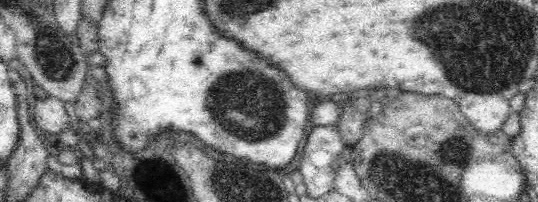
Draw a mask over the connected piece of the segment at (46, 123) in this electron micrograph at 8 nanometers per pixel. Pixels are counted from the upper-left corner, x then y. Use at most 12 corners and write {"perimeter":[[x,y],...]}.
{"perimeter":[[47,96],[34,104],[38,131],[60,134],[69,128],[65,104]]}

